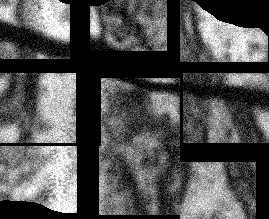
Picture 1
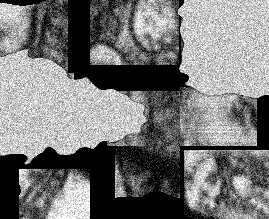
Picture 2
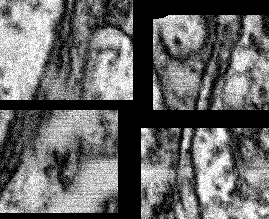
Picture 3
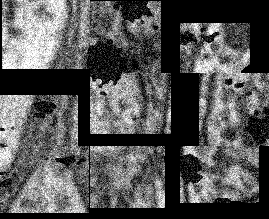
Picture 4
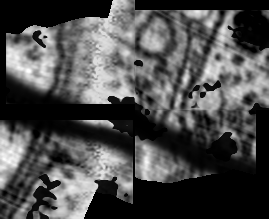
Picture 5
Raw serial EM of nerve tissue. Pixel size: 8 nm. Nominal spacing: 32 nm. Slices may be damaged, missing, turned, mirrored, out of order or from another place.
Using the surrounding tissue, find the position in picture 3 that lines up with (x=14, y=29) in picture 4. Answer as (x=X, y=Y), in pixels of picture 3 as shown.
(x=10, y=23)

